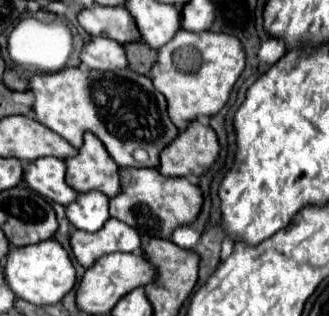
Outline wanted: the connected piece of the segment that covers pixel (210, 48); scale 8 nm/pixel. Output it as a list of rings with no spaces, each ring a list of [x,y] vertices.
[[[179,28],[179,32],[157,50],[157,62],[151,68],[151,80],[155,90],[167,98],[169,118],[179,128],[185,130],[197,116],[217,114],[229,100],[229,92],[245,68],[245,54],[241,42],[223,32],[189,32]]]

